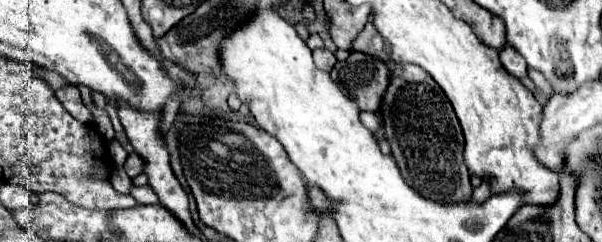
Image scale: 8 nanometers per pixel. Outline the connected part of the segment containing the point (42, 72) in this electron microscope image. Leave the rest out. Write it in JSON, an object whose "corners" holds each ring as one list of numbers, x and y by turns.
{"corners":[[33,66,33,70,37,75,42,77,55,91,69,85,69,83,56,72,48,71,37,66]]}

